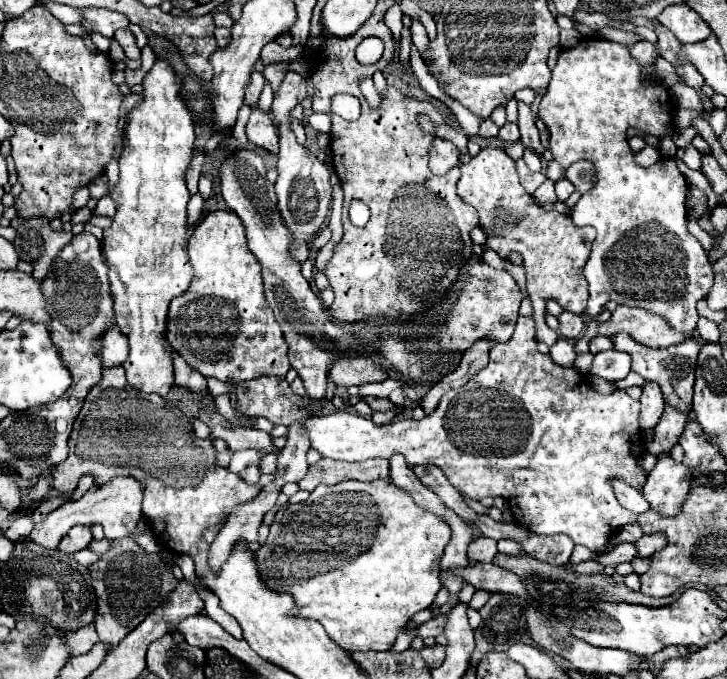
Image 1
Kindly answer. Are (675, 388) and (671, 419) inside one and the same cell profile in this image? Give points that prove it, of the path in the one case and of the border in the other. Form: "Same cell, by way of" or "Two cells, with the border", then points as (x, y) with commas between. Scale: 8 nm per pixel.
Two cells, with the border (665, 403), (670, 404), (670, 406), (676, 407), (676, 410), (685, 411), (691, 415)

